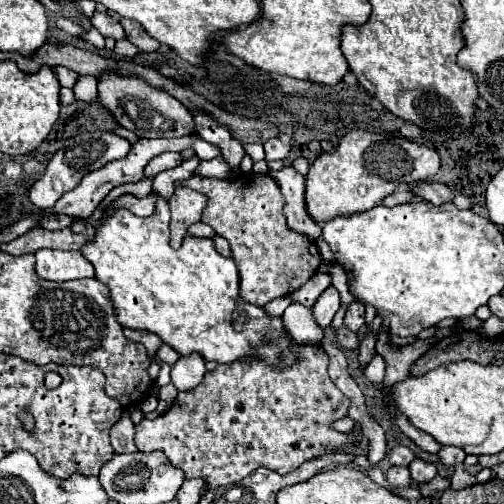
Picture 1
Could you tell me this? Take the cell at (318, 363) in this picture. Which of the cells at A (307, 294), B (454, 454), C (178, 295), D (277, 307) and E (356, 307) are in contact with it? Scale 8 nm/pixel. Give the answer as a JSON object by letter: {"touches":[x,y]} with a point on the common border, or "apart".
{"A":"apart","B":"apart","C":{"touches":[265,361]},"D":"apart","E":"apart"}

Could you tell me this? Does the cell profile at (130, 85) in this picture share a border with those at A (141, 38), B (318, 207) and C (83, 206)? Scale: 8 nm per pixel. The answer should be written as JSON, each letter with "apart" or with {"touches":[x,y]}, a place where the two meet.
{"A":"apart","B":"apart","C":{"touches":[165,137]}}

